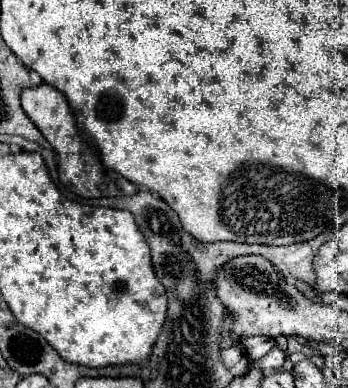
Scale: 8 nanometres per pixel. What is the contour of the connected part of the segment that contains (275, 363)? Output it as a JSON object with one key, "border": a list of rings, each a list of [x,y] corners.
{"border":[[[272,348],[266,356],[262,356],[258,360],[250,358],[250,364],[252,364],[252,368],[262,370],[262,372],[266,372],[266,370],[280,370],[282,364],[284,364],[284,352],[280,348]]]}

